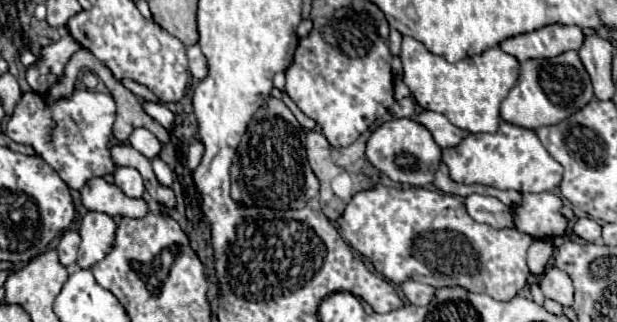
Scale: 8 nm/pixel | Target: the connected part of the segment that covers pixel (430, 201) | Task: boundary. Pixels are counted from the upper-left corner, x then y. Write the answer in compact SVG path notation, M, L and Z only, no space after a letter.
M375 186L371 190L357 192L347 204L343 216L339 218L341 238L363 254L379 274L389 282L401 284L403 280L417 280L427 286L463 286L469 292L483 292L495 300L511 300L525 284L529 268L525 254L529 244L535 240L515 228L497 230L487 224L477 224L461 204L459 196L443 194L427 188L407 188L397 190L393 186Z

